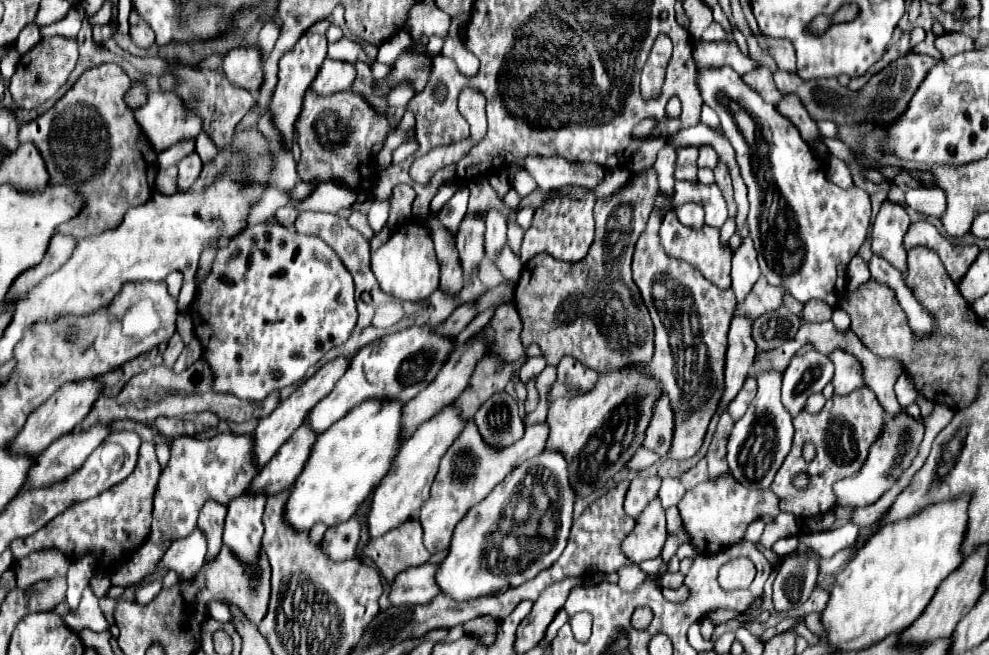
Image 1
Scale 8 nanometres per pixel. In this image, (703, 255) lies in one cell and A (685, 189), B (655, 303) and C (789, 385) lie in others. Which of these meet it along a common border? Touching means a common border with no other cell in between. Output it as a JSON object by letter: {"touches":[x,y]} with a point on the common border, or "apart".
{"A":{"touches":[712,226]},"B":{"touches":[685,260]},"C":"apart"}

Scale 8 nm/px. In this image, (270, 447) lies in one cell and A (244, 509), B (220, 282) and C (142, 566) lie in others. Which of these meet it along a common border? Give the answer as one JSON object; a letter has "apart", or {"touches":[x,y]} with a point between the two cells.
{"A":"apart","B":{"touches":[303,379]},"C":{"touches":[254,452]}}

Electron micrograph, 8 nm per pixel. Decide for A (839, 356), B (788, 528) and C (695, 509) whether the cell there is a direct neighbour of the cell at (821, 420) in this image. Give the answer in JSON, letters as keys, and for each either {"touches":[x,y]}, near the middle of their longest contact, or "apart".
{"A":{"touches":[849,392]},"B":{"touches":[791,514]},"C":{"touches":[775,497]}}

